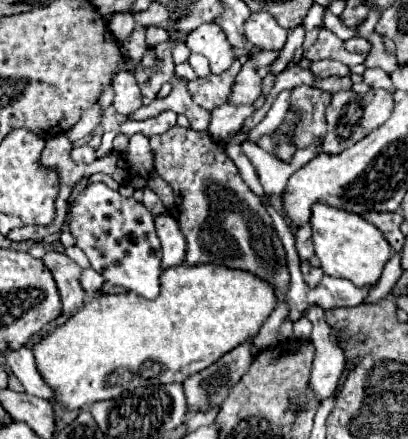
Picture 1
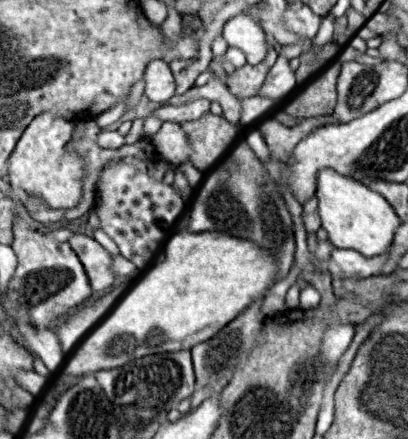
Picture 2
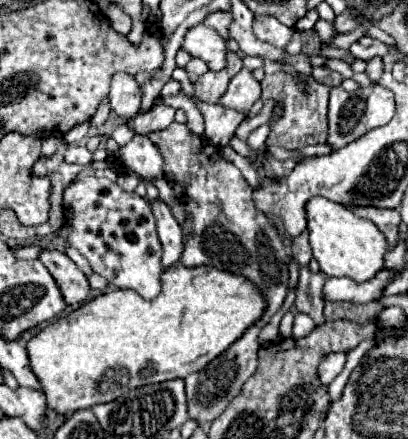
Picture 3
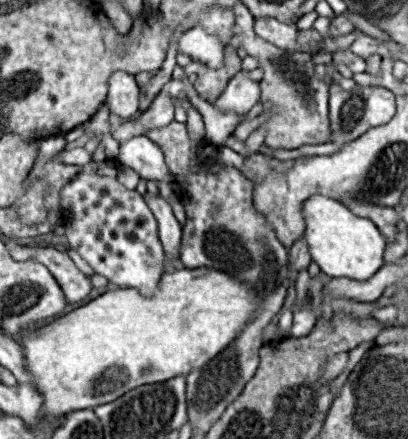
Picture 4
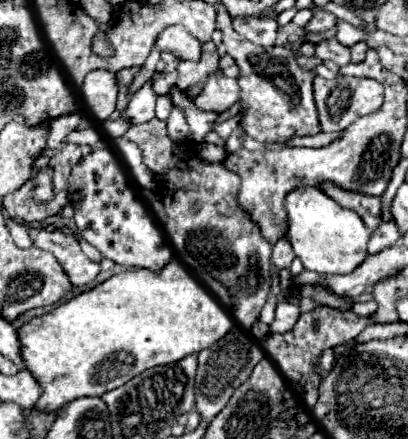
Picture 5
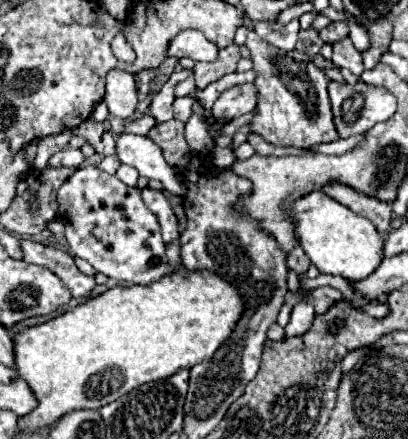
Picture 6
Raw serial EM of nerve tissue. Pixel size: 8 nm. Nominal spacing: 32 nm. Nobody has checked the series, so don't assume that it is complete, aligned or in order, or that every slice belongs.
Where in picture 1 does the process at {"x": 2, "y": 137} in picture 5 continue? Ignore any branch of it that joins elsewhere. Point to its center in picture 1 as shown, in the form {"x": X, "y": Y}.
{"x": 15, "y": 182}

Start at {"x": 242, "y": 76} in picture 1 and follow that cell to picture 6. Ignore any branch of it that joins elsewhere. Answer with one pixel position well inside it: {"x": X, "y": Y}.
{"x": 238, "y": 100}

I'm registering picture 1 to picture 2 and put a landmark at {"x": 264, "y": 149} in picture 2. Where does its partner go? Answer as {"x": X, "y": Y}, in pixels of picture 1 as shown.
{"x": 257, "y": 181}

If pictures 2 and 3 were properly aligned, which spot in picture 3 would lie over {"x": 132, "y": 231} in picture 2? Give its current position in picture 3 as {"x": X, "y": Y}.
{"x": 103, "y": 246}

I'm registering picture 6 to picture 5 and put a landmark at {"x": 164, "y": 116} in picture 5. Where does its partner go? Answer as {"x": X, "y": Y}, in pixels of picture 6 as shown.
{"x": 182, "y": 119}

